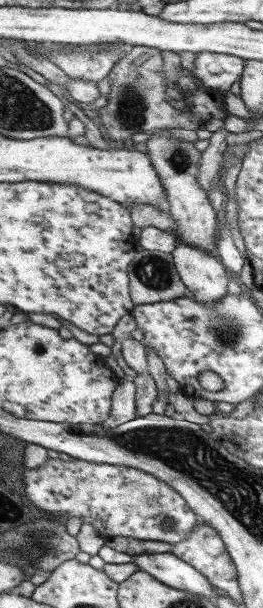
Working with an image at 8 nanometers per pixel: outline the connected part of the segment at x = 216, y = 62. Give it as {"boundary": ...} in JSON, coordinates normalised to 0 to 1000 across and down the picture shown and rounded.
{"boundary":[[[810,84],[741,89],[749,99],[741,99],[741,117],[730,122],[779,143],[856,151],[924,123],[935,99],[913,94]]]}

